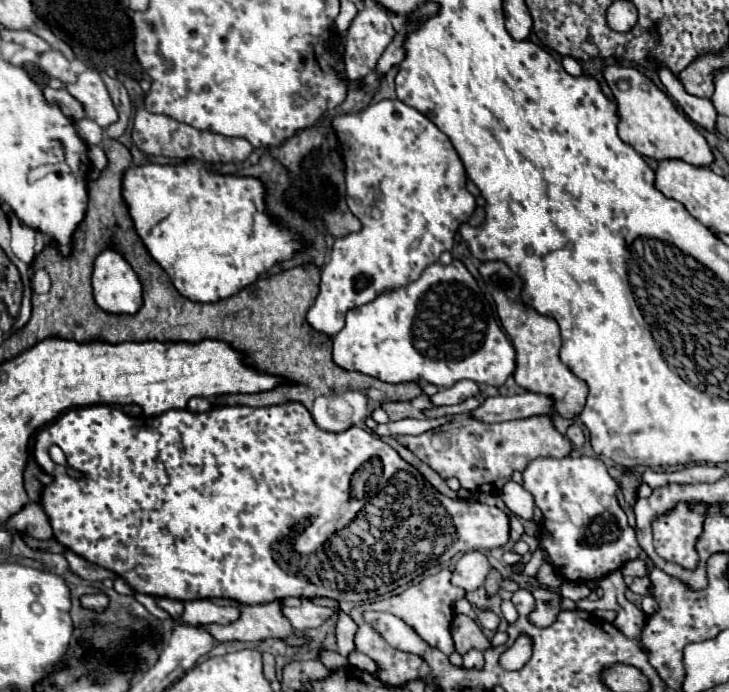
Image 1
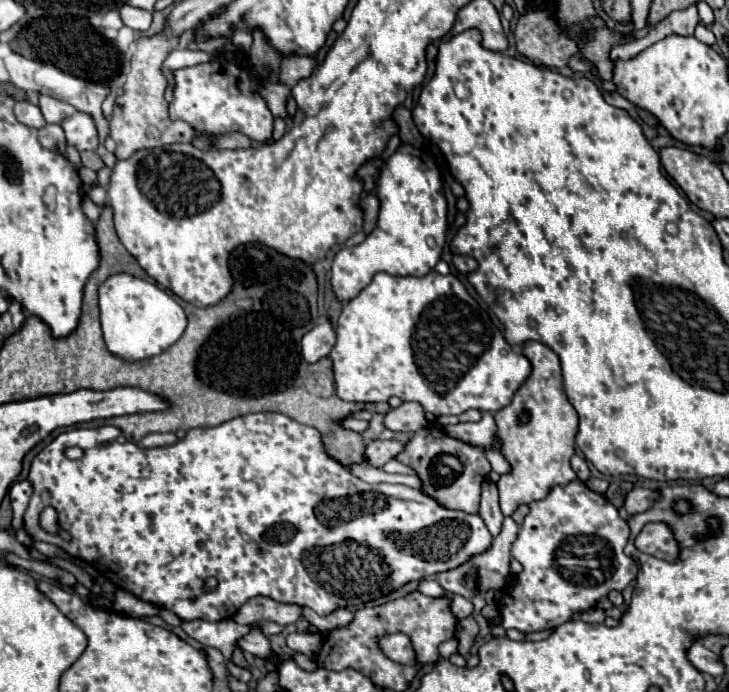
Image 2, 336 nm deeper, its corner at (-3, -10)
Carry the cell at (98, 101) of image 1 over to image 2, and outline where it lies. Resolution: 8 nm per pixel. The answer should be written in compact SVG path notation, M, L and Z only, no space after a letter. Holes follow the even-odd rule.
M76 112L72 118L66 118L60 126L66 134L66 142L74 146L78 152L98 148L98 132L94 120L88 114Z

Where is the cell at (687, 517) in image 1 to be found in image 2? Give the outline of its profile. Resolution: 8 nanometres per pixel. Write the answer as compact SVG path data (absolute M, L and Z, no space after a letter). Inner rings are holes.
M646 524L636 538L636 548L662 560L678 560L678 542L666 524Z

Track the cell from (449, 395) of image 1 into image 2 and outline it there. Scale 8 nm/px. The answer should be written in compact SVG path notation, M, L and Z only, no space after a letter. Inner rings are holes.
M404 402L384 414L384 428L392 432L416 432L428 424L426 414L418 402Z

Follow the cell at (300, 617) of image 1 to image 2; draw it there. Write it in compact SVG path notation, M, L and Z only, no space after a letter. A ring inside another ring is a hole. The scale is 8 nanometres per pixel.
M288 634L286 638L286 644L288 648L292 648L294 652L300 652L300 654L306 654L308 658L314 658L320 650L320 642L322 642L322 636L318 634Z

